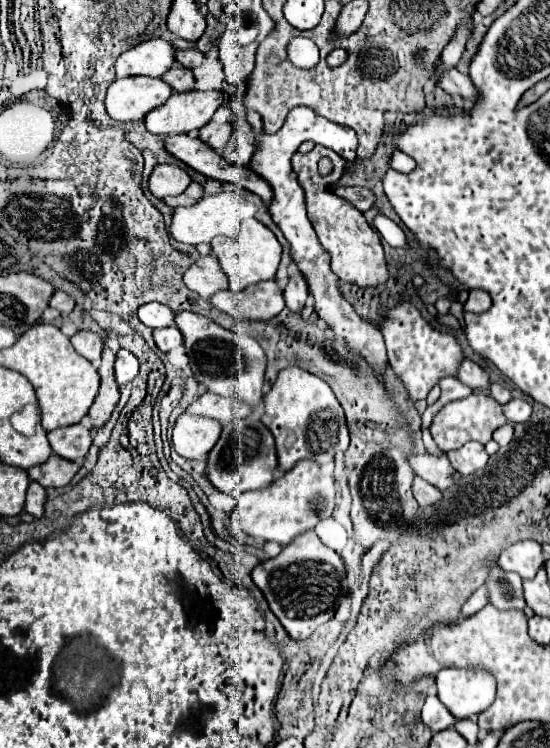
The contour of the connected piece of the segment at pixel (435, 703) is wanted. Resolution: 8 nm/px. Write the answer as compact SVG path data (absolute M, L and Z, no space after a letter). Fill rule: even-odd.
M429 694L423 704L423 722L433 730L441 732L455 724L455 716L441 704L441 700L435 694Z

